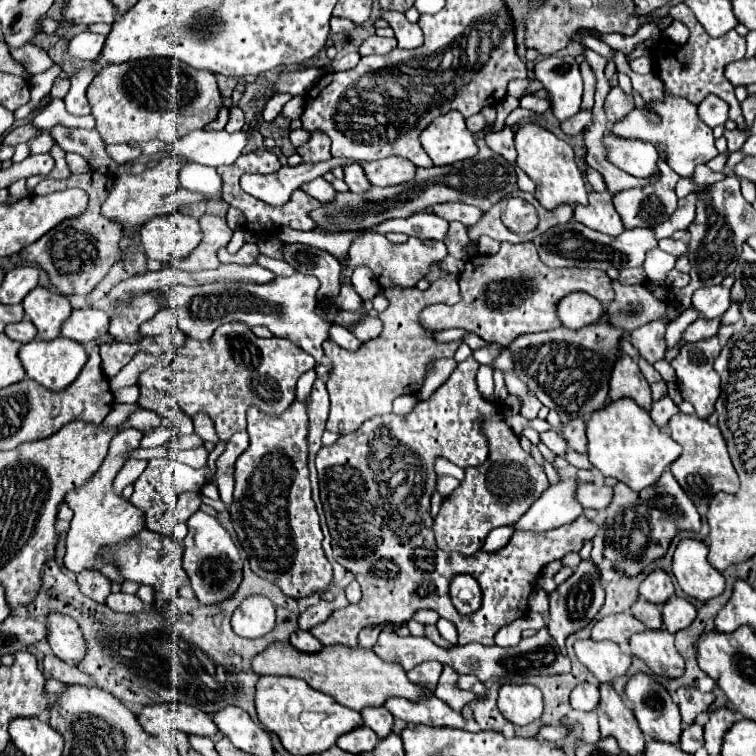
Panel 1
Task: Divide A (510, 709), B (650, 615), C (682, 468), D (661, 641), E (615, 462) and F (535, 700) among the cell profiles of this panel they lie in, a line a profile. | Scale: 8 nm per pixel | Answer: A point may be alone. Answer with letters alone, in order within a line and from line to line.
A F
B
C
D
E

